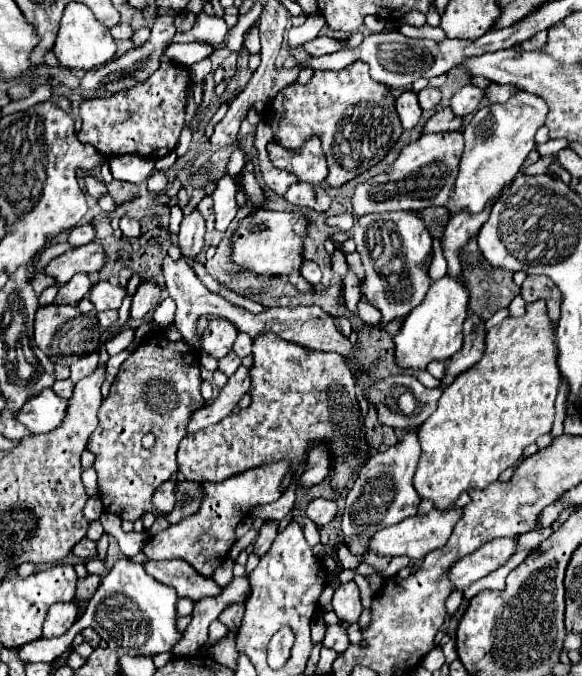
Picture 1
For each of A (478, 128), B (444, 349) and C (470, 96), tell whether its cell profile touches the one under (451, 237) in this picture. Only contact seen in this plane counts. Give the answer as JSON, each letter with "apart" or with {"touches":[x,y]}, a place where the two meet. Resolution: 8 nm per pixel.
{"A":{"touches":[468,212]},"B":{"touches":[453,275]},"C":"apart"}

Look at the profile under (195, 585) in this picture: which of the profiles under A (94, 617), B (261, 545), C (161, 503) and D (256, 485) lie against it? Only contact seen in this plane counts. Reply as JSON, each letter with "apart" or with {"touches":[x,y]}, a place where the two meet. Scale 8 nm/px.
{"A":{"touches":[160,580]},"B":"apart","C":"apart","D":{"touches":[185,562]}}

